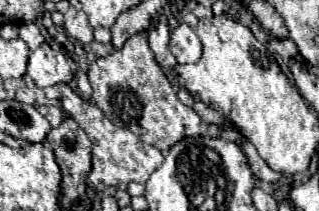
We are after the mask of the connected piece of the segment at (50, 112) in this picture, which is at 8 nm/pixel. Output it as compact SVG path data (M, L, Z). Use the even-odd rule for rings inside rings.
M41 107L39 111L45 115L45 119L47 119L53 127L61 125L61 121L63 121L63 111L61 111L59 107Z

